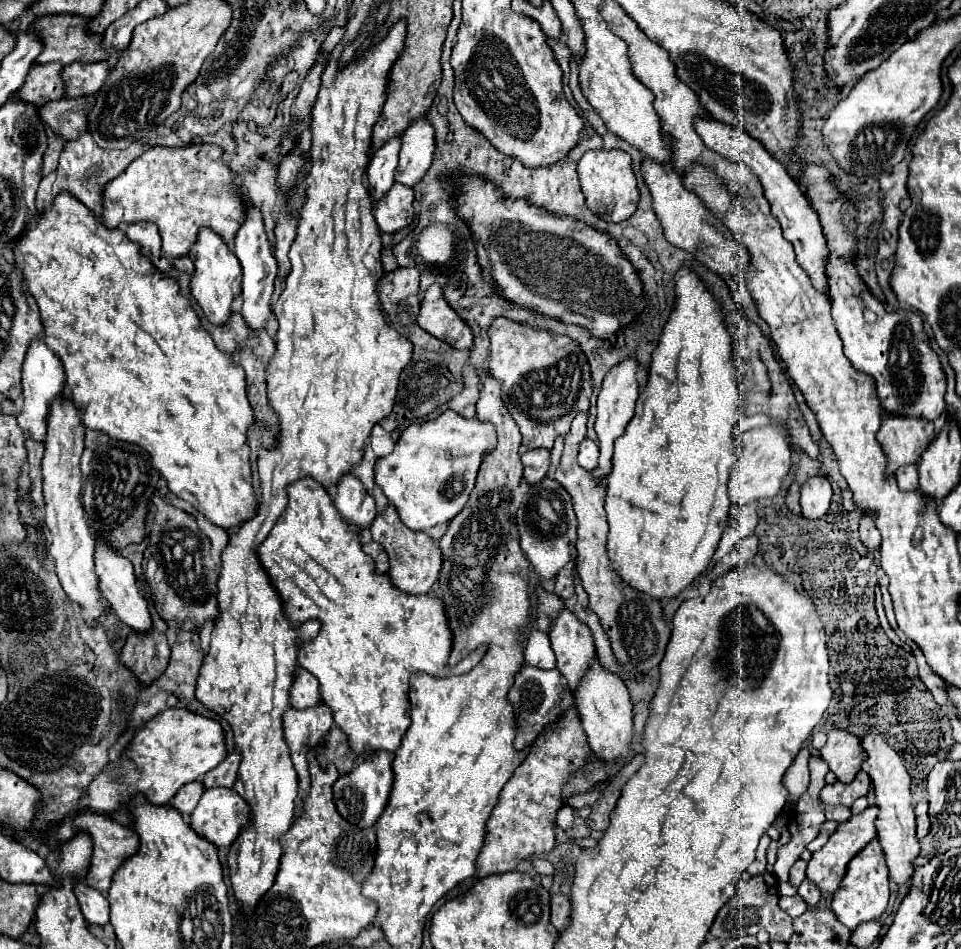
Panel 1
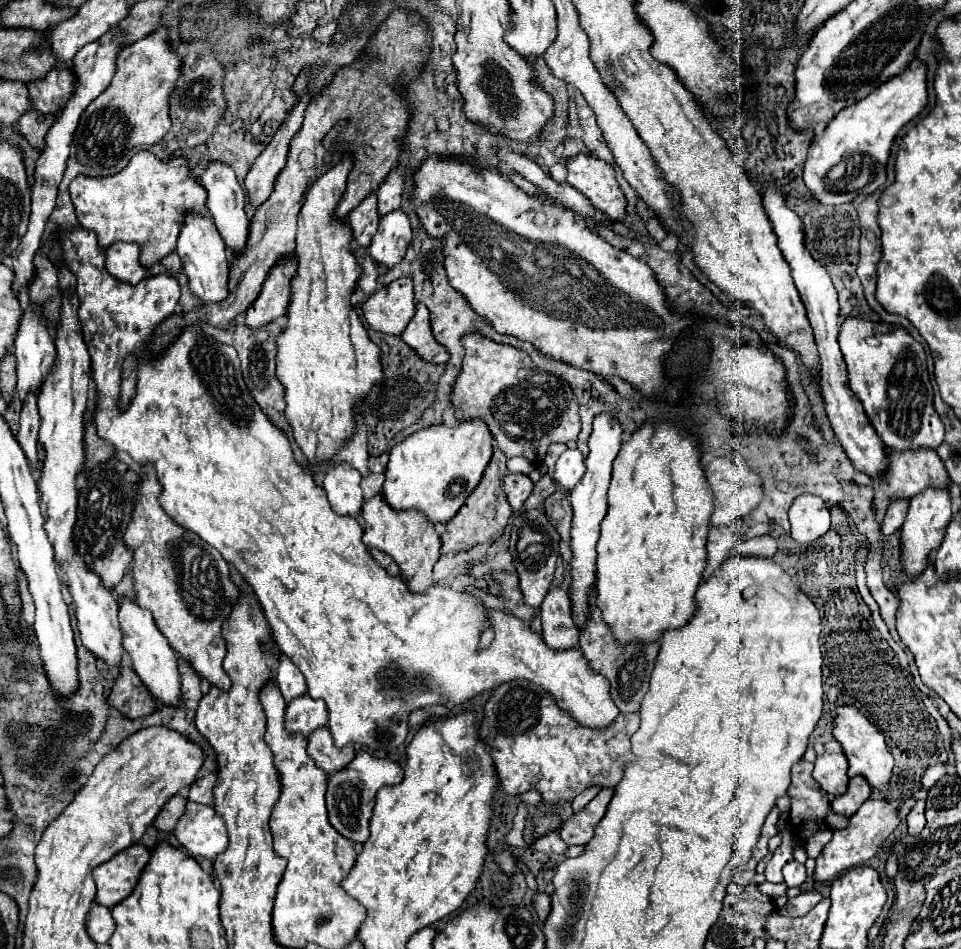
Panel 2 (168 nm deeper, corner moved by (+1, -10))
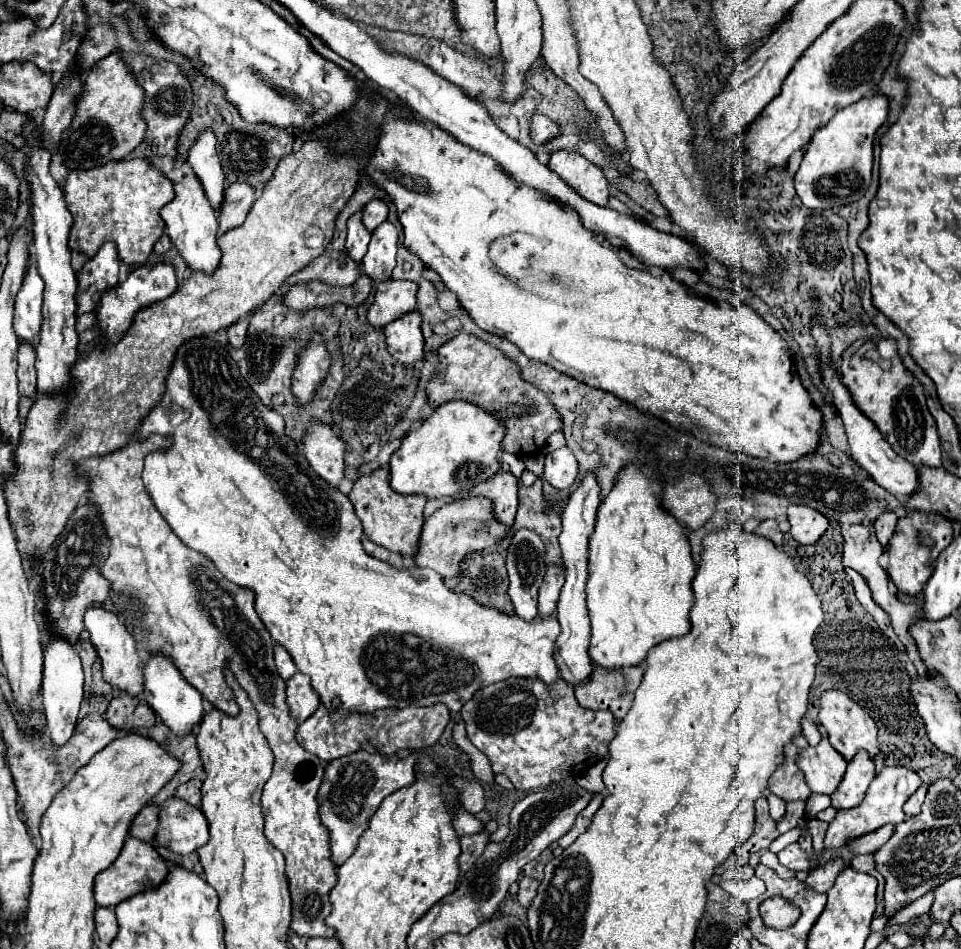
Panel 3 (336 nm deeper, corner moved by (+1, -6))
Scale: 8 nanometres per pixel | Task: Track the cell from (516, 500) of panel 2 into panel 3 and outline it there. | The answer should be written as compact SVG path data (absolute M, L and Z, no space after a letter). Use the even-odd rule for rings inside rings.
M497 472L483 484L477 484L467 494L459 494L457 498L471 498L471 496L485 496L493 500L495 518L507 528L513 526L515 510L517 510L517 478L511 472Z

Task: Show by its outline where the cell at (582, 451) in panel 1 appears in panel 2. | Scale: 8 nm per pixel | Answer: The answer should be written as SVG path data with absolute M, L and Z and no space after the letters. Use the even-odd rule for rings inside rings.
M567 450L557 460L555 480L565 488L575 488L585 474L585 456L579 450Z

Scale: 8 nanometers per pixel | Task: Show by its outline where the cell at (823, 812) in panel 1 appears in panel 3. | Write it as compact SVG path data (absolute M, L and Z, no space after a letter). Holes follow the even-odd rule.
M787 744L787 748L783 748L783 754L785 754L785 760L773 772L773 776L767 784L767 790L771 794L777 794L779 798L783 798L785 802L807 800L811 796L811 790L805 784L805 778L797 766L799 748L795 744Z

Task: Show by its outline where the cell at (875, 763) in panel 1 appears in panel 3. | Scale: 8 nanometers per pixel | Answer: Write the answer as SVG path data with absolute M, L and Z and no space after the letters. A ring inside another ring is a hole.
M833 688L833 690L825 690L819 696L819 722L827 728L831 746L835 750L839 750L839 754L845 760L851 760L857 754L857 750L867 750L871 758L875 758L879 754L877 724L875 724L875 720L865 712L863 706L853 702L845 692Z

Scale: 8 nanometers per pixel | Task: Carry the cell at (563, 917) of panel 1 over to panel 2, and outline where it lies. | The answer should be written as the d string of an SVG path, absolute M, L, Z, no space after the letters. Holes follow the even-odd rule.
M537 894L533 896L533 904L535 904L535 910L537 910L537 916L539 916L539 922L543 924L543 920L547 920L549 916L549 910L551 910L551 898L547 894Z

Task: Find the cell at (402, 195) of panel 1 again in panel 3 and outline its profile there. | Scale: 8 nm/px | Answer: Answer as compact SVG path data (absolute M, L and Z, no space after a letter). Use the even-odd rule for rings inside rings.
M385 220L373 232L369 242L369 252L365 254L361 268L375 282L389 280L395 268L395 256L397 256L397 230L391 222Z

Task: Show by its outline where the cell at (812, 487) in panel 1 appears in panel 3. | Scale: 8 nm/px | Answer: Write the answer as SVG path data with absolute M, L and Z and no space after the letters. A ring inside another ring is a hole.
M803 504L789 506L789 522L791 522L791 536L799 544L815 544L829 526L829 520L825 516Z

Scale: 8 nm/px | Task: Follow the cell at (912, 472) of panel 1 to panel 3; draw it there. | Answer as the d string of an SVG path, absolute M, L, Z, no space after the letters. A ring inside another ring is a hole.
M885 512L875 520L875 534L883 548L887 546L887 542L891 540L891 536L895 532L895 524L897 524L897 516L893 512Z

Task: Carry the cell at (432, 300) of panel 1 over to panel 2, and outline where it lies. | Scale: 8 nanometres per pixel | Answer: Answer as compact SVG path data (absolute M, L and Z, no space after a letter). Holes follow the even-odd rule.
M417 304L417 314L409 322L409 326L403 330L401 340L409 344L411 348L417 350L427 362L433 364L445 364L449 360L447 348L443 348L433 332L431 332L431 320L429 320L429 310L425 304Z

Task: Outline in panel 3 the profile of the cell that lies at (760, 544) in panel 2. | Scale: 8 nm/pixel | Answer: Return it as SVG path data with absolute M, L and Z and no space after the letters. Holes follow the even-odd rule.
M765 520L765 522L761 522L759 528L755 530L755 534L761 534L761 536L773 540L775 546L781 546L781 544L783 544L783 532L779 530L779 526L777 526L775 520Z

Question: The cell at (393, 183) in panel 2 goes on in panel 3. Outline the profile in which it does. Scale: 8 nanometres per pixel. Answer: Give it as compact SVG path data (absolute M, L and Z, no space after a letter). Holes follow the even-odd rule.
M373 200L363 208L363 226L373 232L381 222L387 220L387 204L381 200Z

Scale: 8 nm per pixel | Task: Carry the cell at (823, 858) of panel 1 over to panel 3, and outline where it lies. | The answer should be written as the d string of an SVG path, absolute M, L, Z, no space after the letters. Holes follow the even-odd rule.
M885 766L871 782L869 790L867 790L867 796L865 800L855 806L855 808L847 808L847 810L837 810L833 822L829 824L829 830L827 830L827 836L825 836L825 848L833 848L833 850L839 850L843 848L847 842L855 840L857 836L861 834L867 834L887 822L893 822L893 824L899 824L905 820L905 812L901 810L903 804L909 800L909 796L921 786L921 778L905 768L905 766Z

